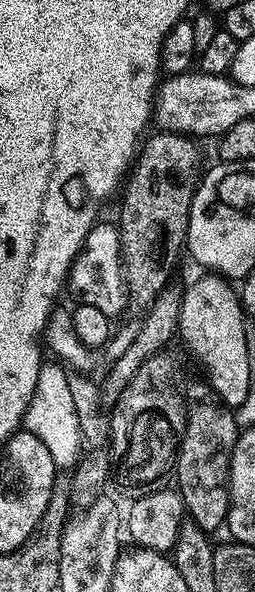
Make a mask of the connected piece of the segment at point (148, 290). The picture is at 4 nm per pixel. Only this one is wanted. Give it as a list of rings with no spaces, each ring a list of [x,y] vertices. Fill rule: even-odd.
[[[159,131],[159,133],[151,136],[150,134],[143,142],[138,150],[138,156],[134,160],[134,165],[127,176],[127,182],[123,187],[123,194],[121,199],[121,223],[119,222],[119,234],[121,237],[121,262],[125,273],[125,281],[127,284],[128,294],[137,303],[149,305],[166,290],[169,279],[169,274],[173,271],[173,266],[177,263],[177,258],[183,255],[183,248],[185,247],[185,234],[187,233],[187,225],[189,224],[189,210],[191,209],[191,201],[193,200],[194,193],[197,192],[197,184],[201,182],[202,172],[199,169],[199,155],[197,153],[196,143],[190,136],[182,135],[180,132],[166,132]]]

